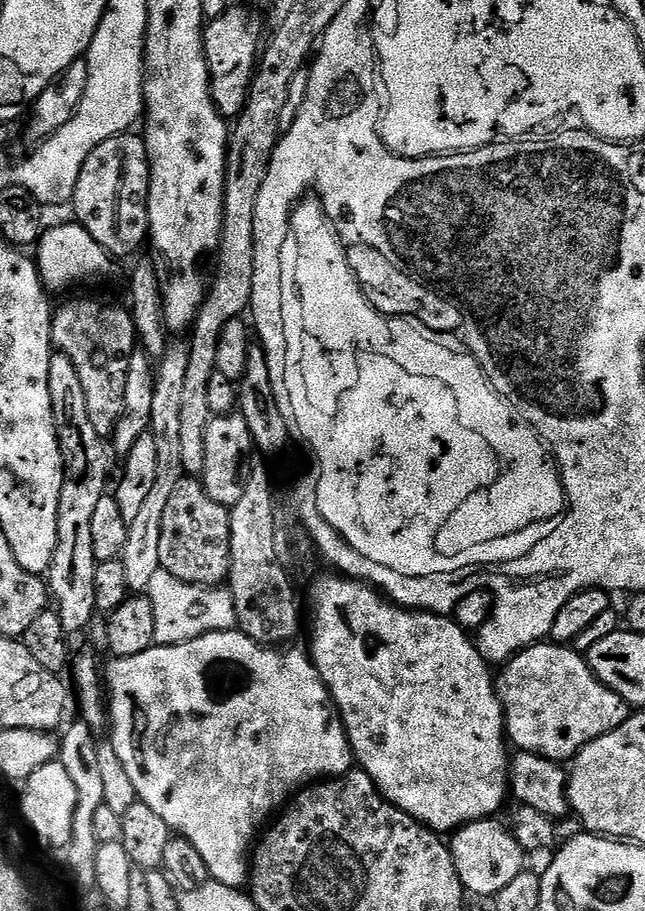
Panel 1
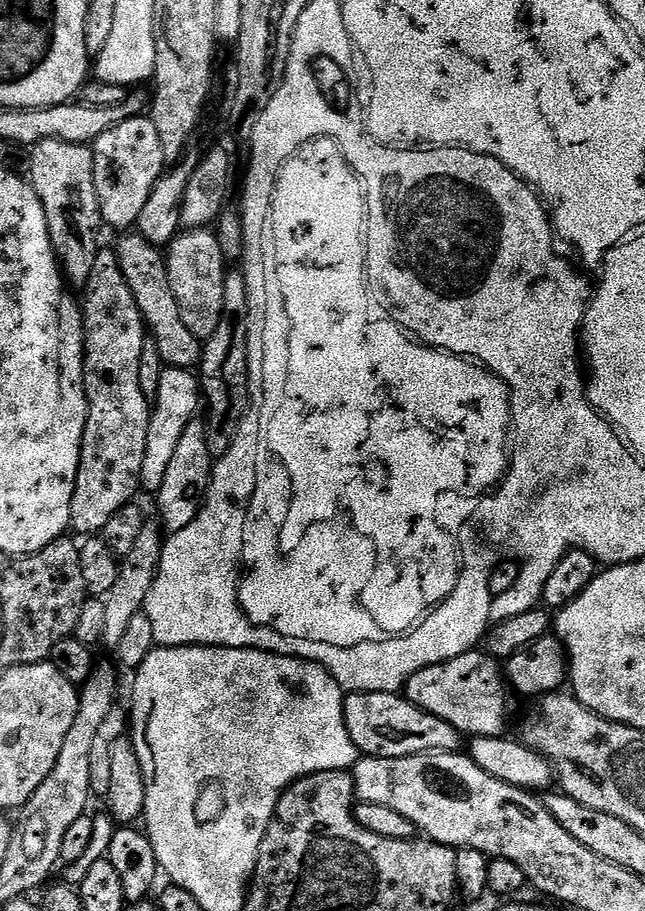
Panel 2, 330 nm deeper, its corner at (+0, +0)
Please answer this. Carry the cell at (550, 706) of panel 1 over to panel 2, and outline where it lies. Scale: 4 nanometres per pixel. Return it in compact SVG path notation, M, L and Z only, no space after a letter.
M473 650L445 664L418 670L402 692L414 706L442 718L442 722L450 722L462 734L469 732L469 737L505 735L510 692L501 665L484 650Z

